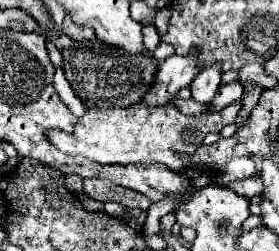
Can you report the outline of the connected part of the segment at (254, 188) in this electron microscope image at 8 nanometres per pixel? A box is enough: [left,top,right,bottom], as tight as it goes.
[225,178,263,198]

